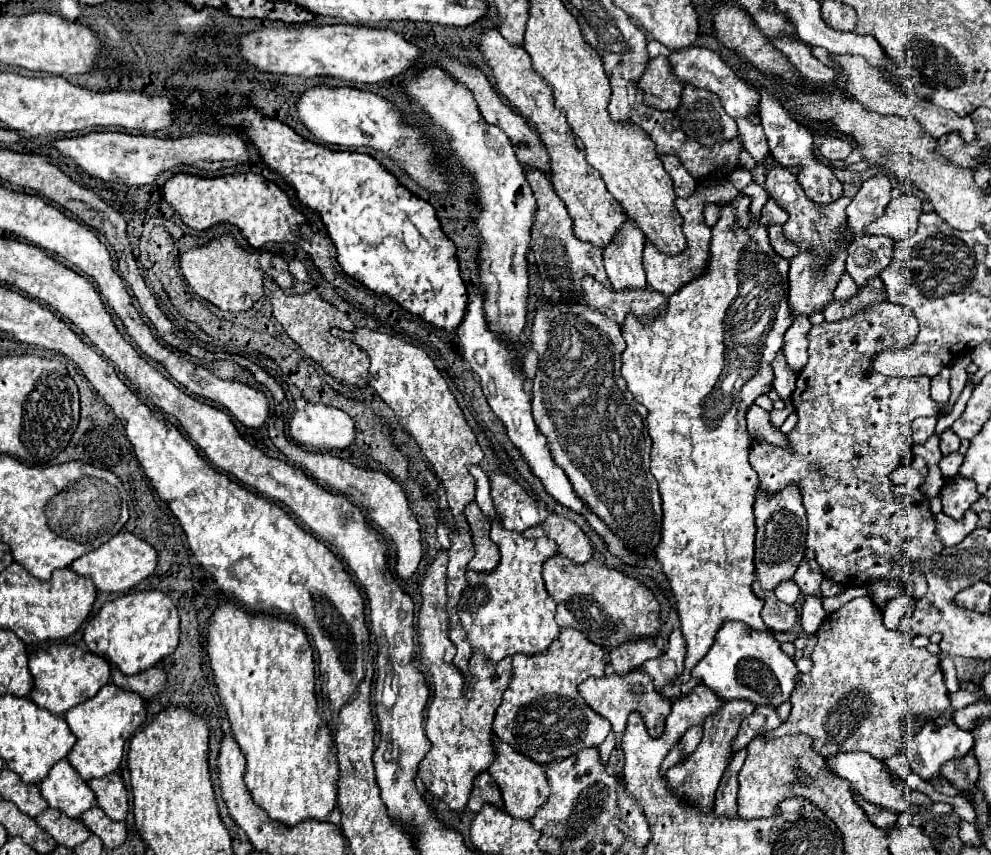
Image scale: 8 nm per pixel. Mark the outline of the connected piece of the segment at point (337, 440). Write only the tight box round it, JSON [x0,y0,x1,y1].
[289,404,357,452]

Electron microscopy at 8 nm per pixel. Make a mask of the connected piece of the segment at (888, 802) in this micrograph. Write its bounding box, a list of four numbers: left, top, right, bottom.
[827,752,933,814]

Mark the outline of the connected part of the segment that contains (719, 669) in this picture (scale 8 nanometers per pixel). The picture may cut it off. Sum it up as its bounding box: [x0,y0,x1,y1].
[691,622,799,708]

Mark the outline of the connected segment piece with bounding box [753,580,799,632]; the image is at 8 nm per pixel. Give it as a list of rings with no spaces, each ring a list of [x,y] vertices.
[[[759,580],[753,582],[753,590],[765,602],[765,606],[763,606],[763,622],[771,630],[791,632],[793,626],[799,622],[797,608],[789,606],[789,604],[785,604],[781,600],[777,600],[777,596],[773,592],[763,592],[763,588],[759,588]]]

